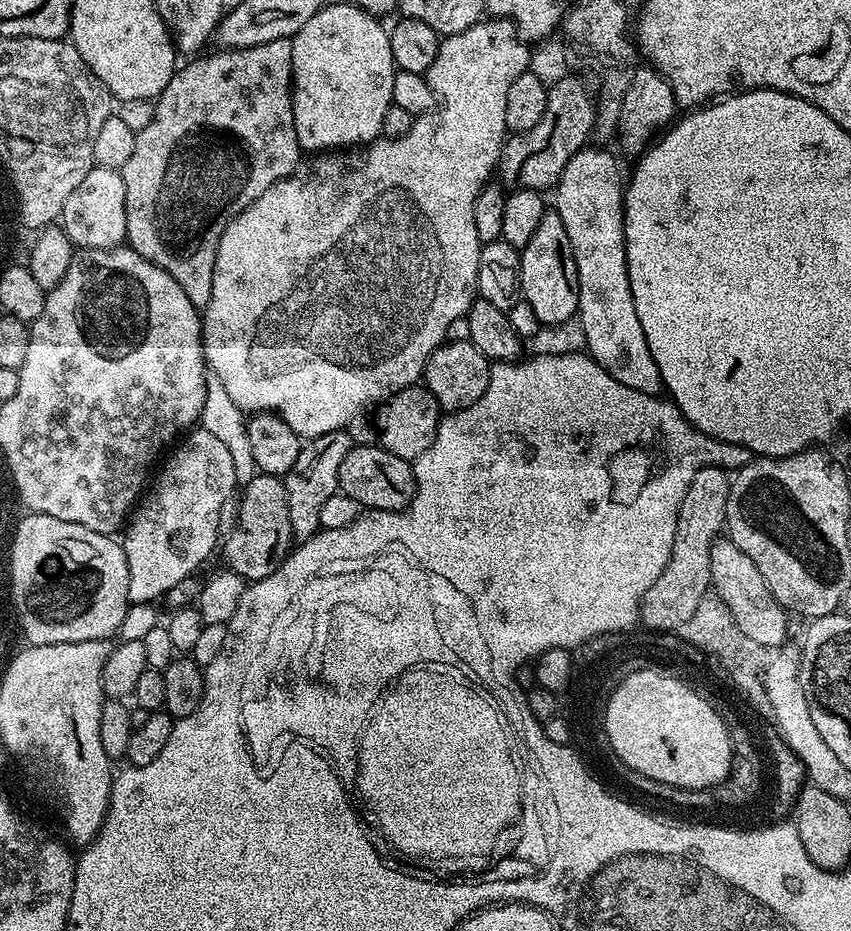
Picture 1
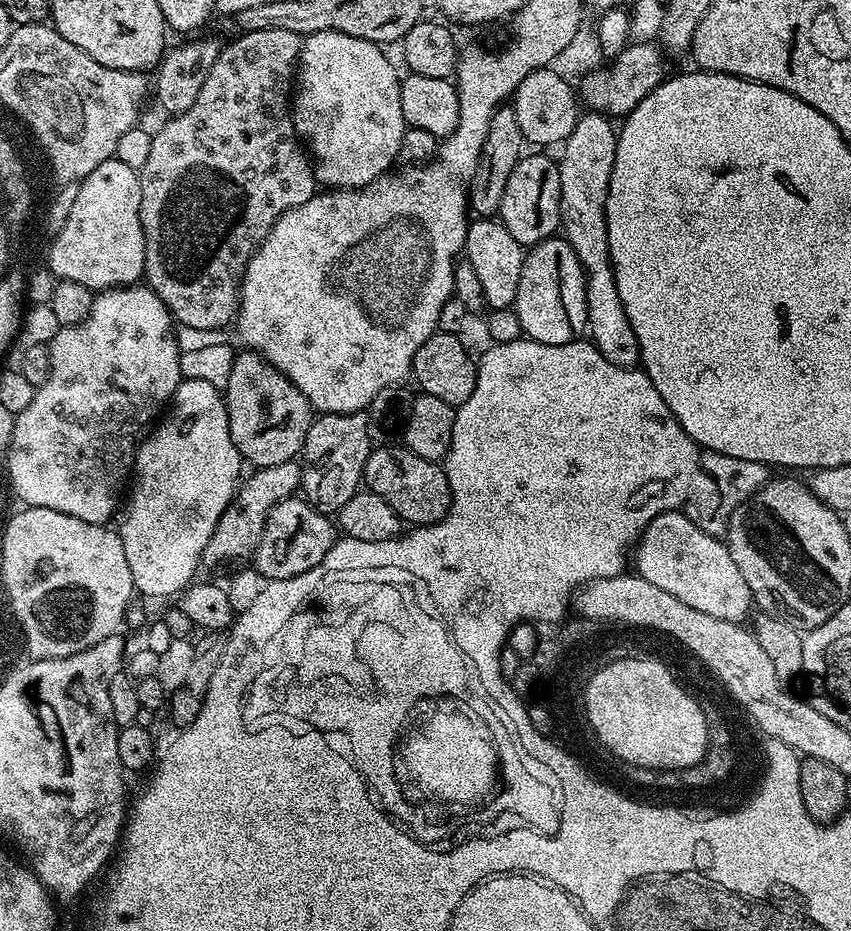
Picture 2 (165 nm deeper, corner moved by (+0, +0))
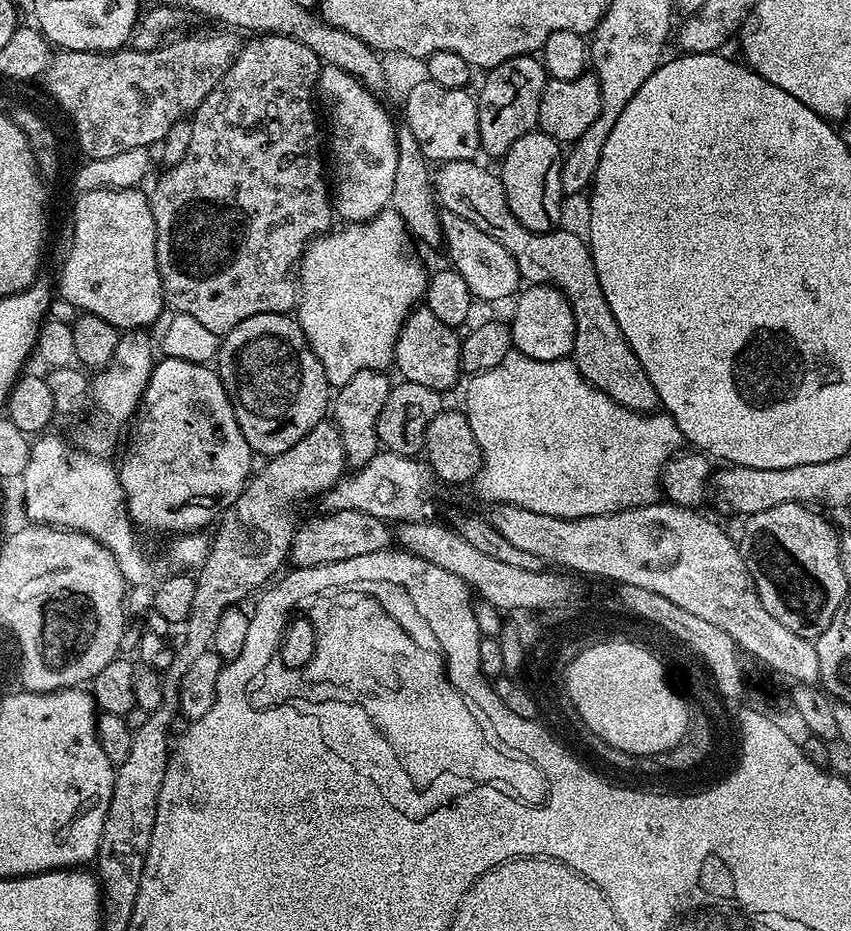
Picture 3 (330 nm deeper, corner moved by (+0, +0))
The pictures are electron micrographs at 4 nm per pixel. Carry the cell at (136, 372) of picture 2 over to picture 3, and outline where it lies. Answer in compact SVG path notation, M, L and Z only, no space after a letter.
M140 330L125 331L118 342L118 350L114 350L112 361L91 377L91 403L104 415L89 415L80 428L79 447L91 456L111 457L111 452L116 448L116 439L120 436L120 427L124 423L127 425L135 417L136 409L140 407L140 399L144 397L144 391L150 382L150 374L154 367L154 355L152 356L154 344L144 336L147 335Z

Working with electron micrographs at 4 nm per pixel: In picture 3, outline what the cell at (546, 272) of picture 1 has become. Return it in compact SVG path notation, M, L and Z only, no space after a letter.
M528 284L515 297L515 304L516 309L512 312L512 320L510 319L512 347L515 351L535 360L563 360L571 357L572 347L576 345L576 323L570 302L564 297L563 292L559 292L553 284Z

